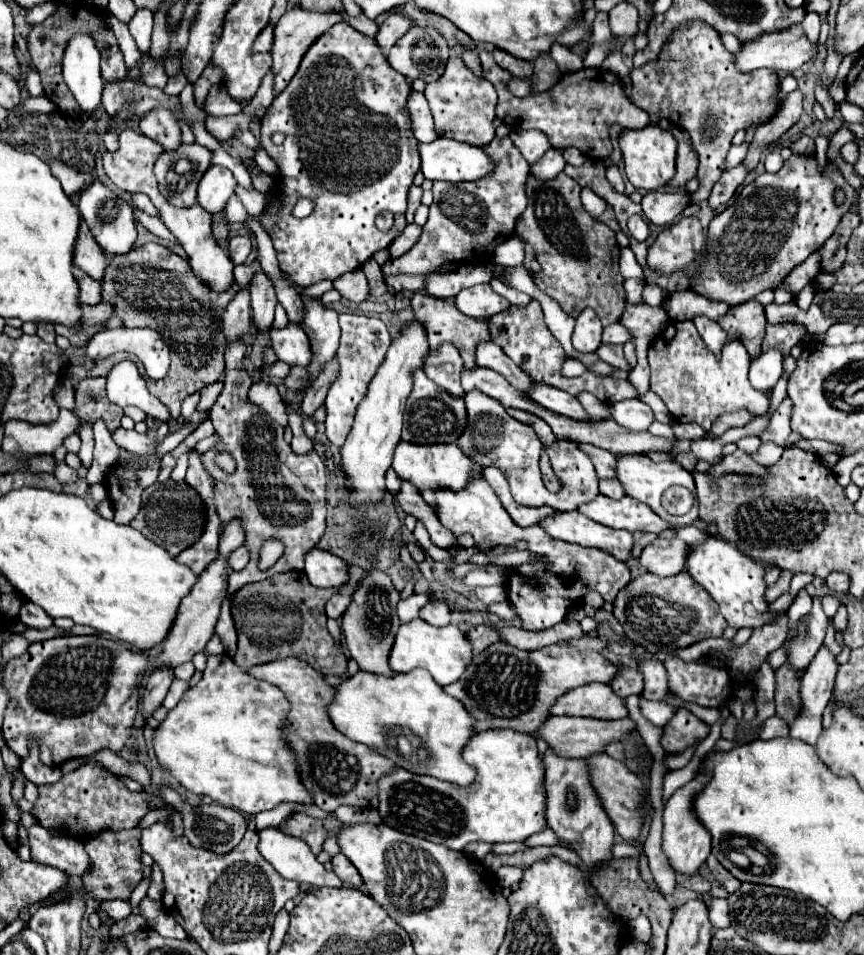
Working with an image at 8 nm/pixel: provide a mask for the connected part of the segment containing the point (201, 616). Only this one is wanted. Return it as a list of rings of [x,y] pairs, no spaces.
[[[232,519],[224,529],[222,529],[222,535],[220,535],[220,543],[218,543],[218,557],[198,575],[198,583],[190,589],[190,593],[182,599],[180,607],[178,607],[178,615],[176,615],[176,623],[164,643],[164,651],[162,655],[156,659],[154,667],[160,667],[160,665],[170,665],[170,667],[178,667],[180,663],[184,661],[190,661],[194,657],[194,653],[198,651],[204,651],[206,643],[210,641],[210,637],[214,635],[214,627],[216,627],[216,621],[218,621],[218,615],[220,615],[220,605],[226,597],[226,591],[228,591],[228,577],[232,573],[230,565],[228,565],[228,557],[230,553],[244,545],[244,539],[246,539],[246,531],[242,527],[242,521],[240,519]]]

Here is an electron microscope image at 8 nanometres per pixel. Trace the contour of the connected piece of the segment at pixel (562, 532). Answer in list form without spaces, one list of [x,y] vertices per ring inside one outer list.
[[[556,511],[554,515],[540,519],[538,525],[554,539],[610,551],[610,555],[622,561],[630,557],[630,549],[634,545],[630,531],[610,529],[584,517],[578,511]]]

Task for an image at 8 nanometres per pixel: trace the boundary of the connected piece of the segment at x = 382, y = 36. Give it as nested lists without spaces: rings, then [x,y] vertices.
[[[402,13],[390,15],[390,17],[380,25],[378,35],[376,35],[376,43],[378,43],[380,51],[384,53],[384,57],[388,57],[390,49],[394,47],[394,43],[396,43],[412,25],[414,25],[414,23],[412,23],[408,17],[404,17]]]

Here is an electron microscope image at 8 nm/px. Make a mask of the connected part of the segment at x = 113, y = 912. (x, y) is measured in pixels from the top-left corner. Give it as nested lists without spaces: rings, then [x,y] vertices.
[[[102,901],[98,905],[98,909],[104,911],[104,913],[108,913],[116,921],[120,921],[120,919],[124,919],[124,915],[130,915],[132,913],[130,903],[126,903],[126,901]]]

